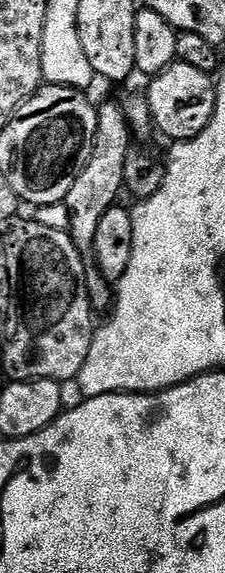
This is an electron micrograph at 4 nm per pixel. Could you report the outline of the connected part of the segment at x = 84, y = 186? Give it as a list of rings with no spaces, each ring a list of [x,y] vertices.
[[[101,104],[97,109],[99,126],[97,127],[97,145],[93,148],[93,156],[87,162],[83,174],[71,186],[71,194],[67,194],[64,205],[69,210],[69,227],[67,229],[78,246],[92,245],[95,232],[99,230],[99,222],[109,208],[118,203],[117,195],[125,188],[125,171],[127,170],[127,154],[135,137],[129,127],[129,119],[124,107],[117,104]]]

